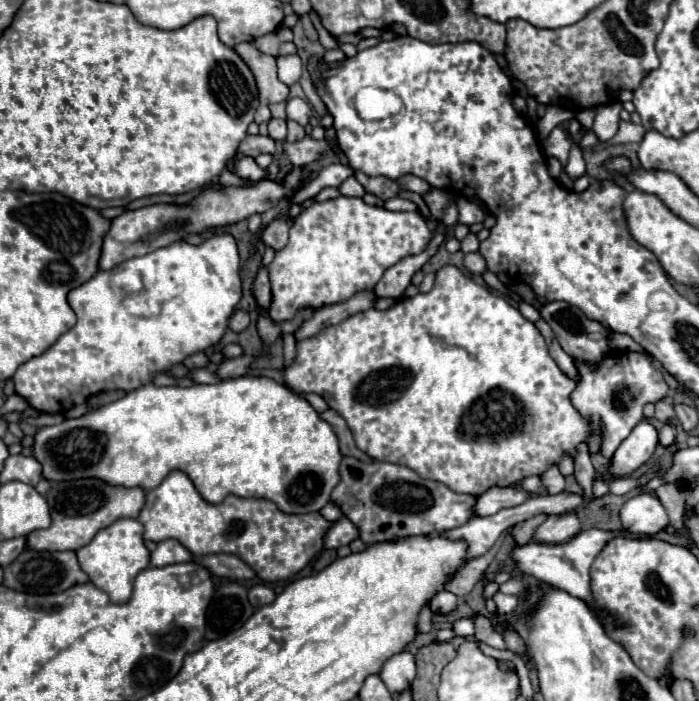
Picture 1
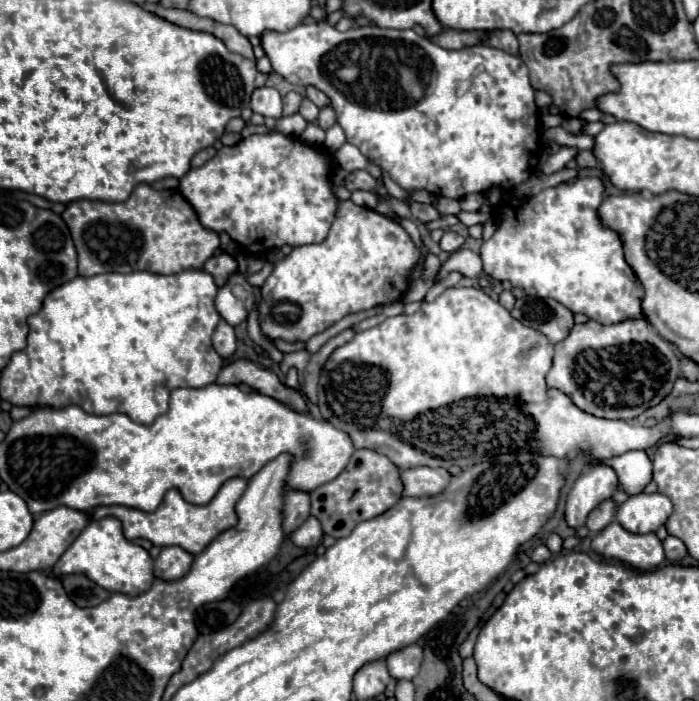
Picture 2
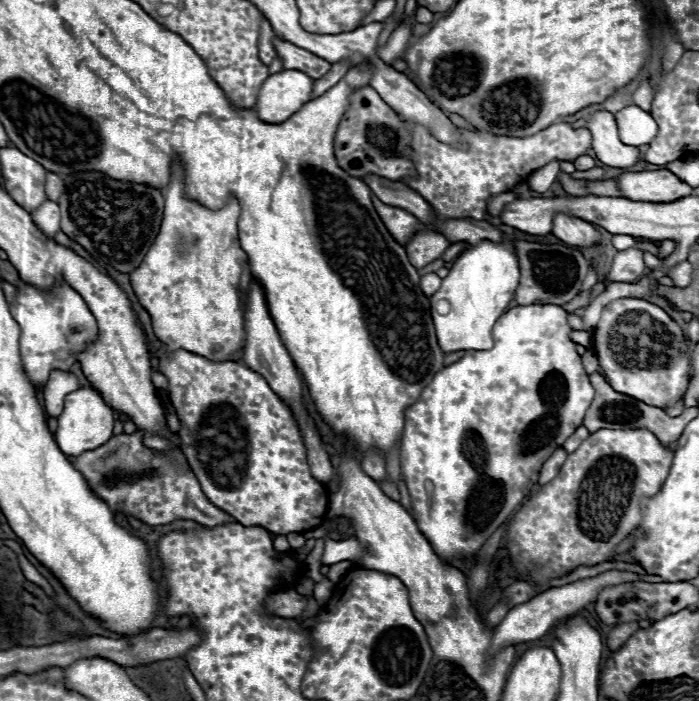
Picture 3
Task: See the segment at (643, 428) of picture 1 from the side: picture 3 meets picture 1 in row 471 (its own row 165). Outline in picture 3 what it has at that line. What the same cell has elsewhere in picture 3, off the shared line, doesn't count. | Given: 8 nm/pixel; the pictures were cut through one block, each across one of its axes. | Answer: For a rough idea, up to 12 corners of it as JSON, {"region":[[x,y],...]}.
{"region":[[614,114],[590,116],[596,158],[606,166],[630,168],[638,146],[620,142]]}

